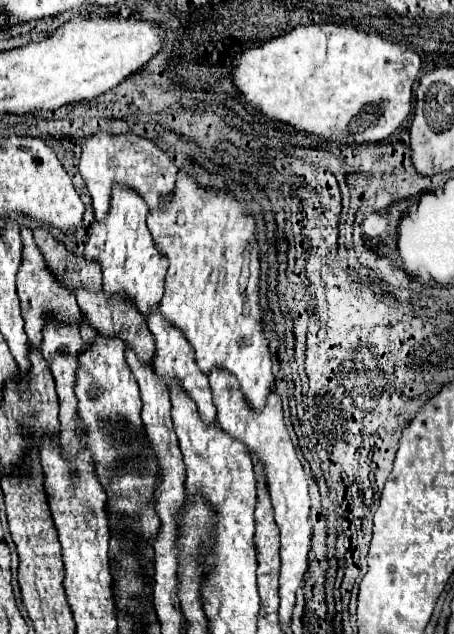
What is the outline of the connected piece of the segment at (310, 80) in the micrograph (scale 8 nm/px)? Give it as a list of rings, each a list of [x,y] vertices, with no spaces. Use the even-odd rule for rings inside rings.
[[[300,24],[292,32],[272,38],[266,44],[246,50],[234,58],[234,84],[246,102],[262,110],[268,118],[280,120],[308,134],[356,144],[376,144],[388,138],[408,118],[412,108],[412,84],[420,70],[420,56],[398,42],[390,42],[380,34],[368,34],[346,24]]]

